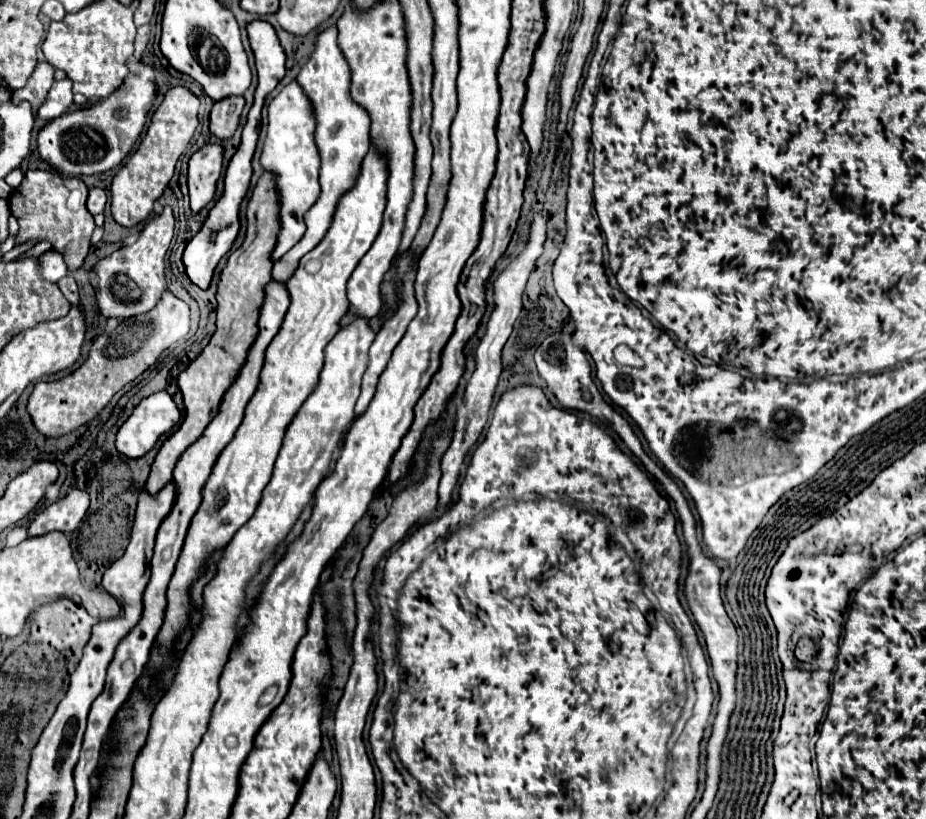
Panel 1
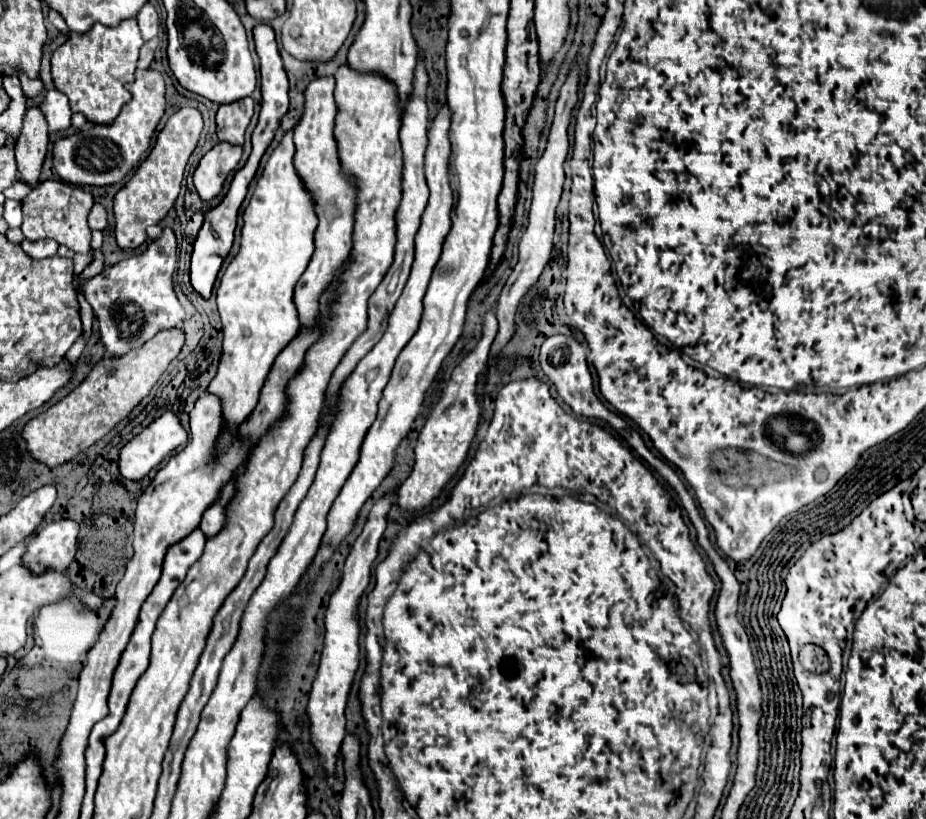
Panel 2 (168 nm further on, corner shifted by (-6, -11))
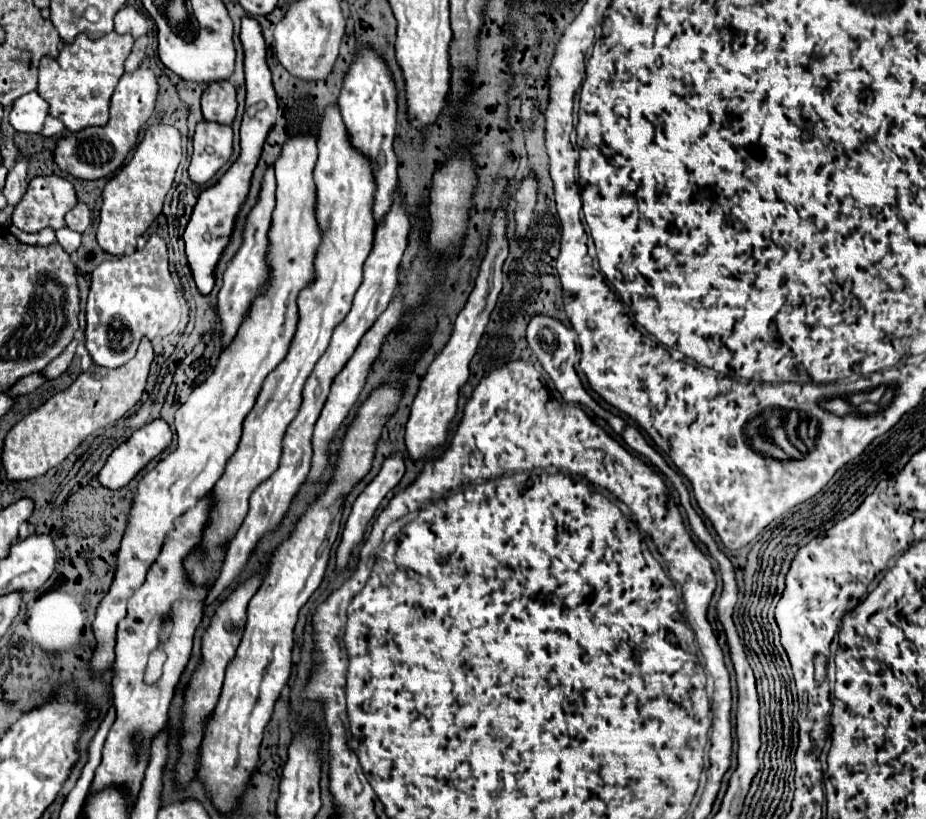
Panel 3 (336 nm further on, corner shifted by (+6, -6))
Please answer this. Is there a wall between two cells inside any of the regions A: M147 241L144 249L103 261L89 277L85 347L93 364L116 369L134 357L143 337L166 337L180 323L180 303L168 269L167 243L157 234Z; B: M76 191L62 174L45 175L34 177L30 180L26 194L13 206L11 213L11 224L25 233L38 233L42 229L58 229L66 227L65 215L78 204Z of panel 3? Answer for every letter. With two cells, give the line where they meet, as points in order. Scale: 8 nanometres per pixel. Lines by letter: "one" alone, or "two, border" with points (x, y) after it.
A: one
B: one

